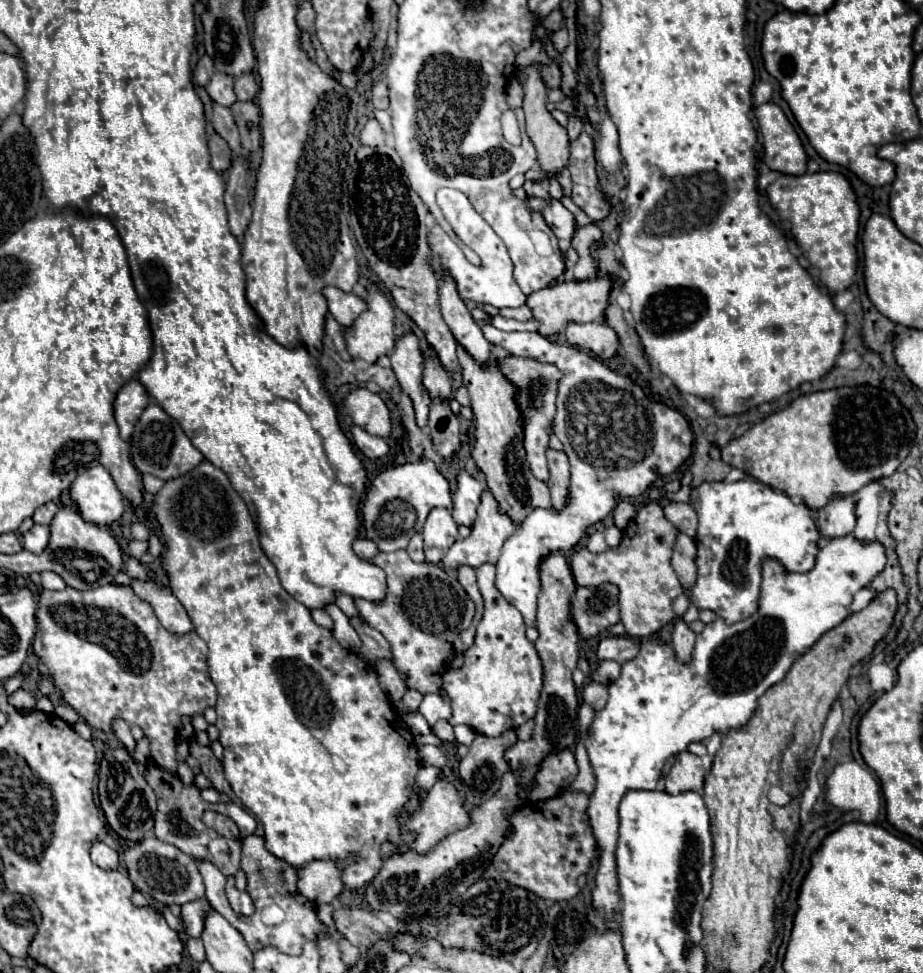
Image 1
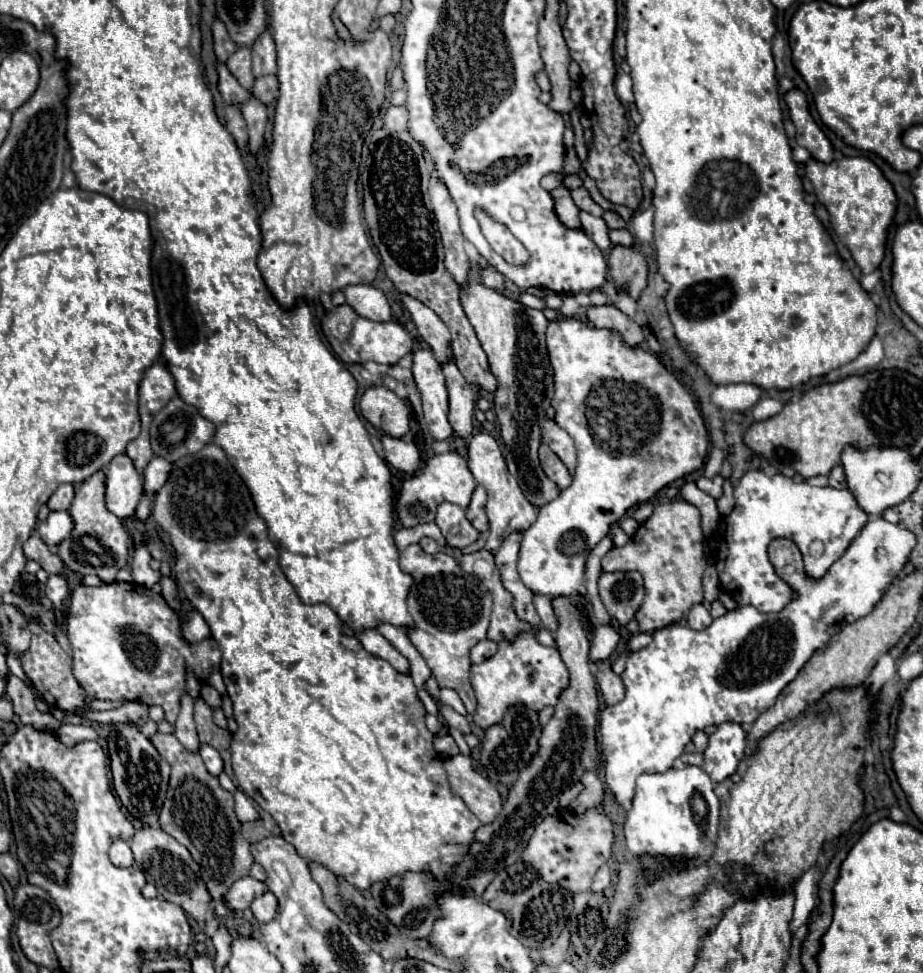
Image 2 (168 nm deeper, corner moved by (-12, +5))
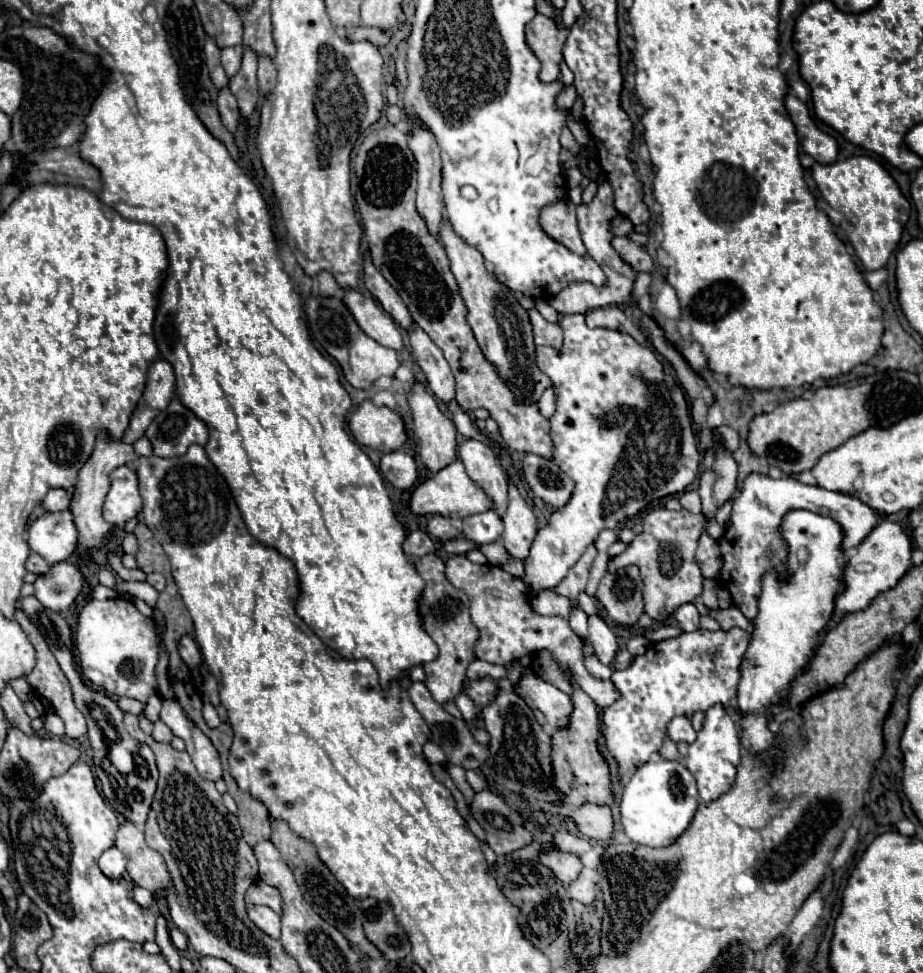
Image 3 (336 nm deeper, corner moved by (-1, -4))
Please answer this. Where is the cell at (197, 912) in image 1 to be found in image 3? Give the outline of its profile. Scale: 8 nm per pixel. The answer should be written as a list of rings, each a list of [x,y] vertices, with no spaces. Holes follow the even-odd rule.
[[[257,882],[247,890],[247,902],[249,904],[265,904],[271,910],[275,910],[277,914],[281,914],[281,894],[277,888],[273,888],[265,882]]]

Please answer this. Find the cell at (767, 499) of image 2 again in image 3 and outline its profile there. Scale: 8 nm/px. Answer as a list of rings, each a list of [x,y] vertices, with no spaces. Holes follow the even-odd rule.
[[[749,474],[743,490],[733,498],[731,526],[727,528],[725,536],[719,540],[721,556],[723,556],[723,570],[721,570],[719,582],[731,592],[733,604],[749,620],[753,620],[757,614],[757,600],[761,594],[763,572],[765,570],[785,570],[787,548],[781,538],[781,520],[783,520],[785,512],[789,512],[793,508],[811,510],[815,514],[823,514],[823,516],[837,520],[845,534],[845,540],[843,540],[845,552],[849,552],[851,548],[857,548],[881,520],[881,514],[877,510],[869,508],[865,502],[861,502],[855,496],[841,494],[841,492],[829,492],[819,486],[807,486],[795,478],[775,480],[765,474]]]

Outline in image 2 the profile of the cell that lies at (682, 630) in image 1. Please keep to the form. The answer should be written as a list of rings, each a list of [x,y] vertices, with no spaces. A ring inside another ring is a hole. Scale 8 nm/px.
[[[694,605],[692,609],[690,609],[690,615],[688,615],[688,627],[690,629],[696,629],[696,631],[700,631],[700,629],[706,629],[710,623],[712,623],[712,617],[710,617],[710,613],[704,609],[704,605]]]

